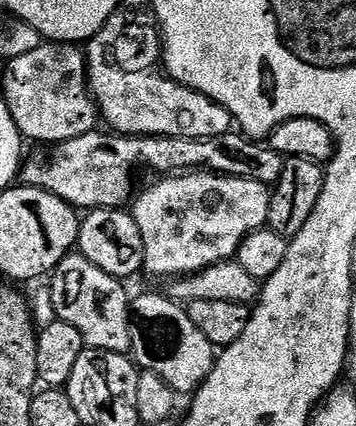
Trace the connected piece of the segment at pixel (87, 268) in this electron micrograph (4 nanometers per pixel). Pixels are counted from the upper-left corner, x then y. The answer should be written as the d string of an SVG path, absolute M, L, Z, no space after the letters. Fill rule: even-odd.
M80 253L68 255L52 272L52 279L49 291L57 318L79 331L86 348L94 347L120 355L132 352L131 295L125 292L126 284L122 280L109 276Z

